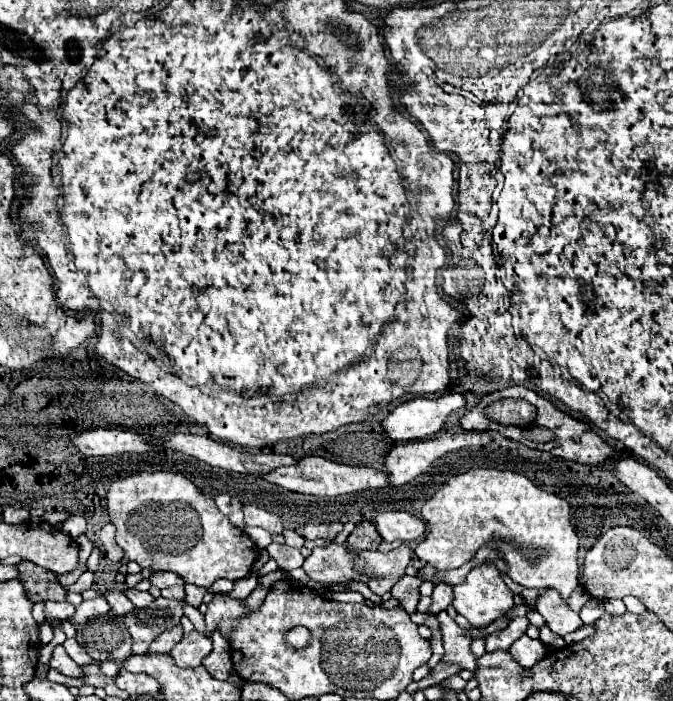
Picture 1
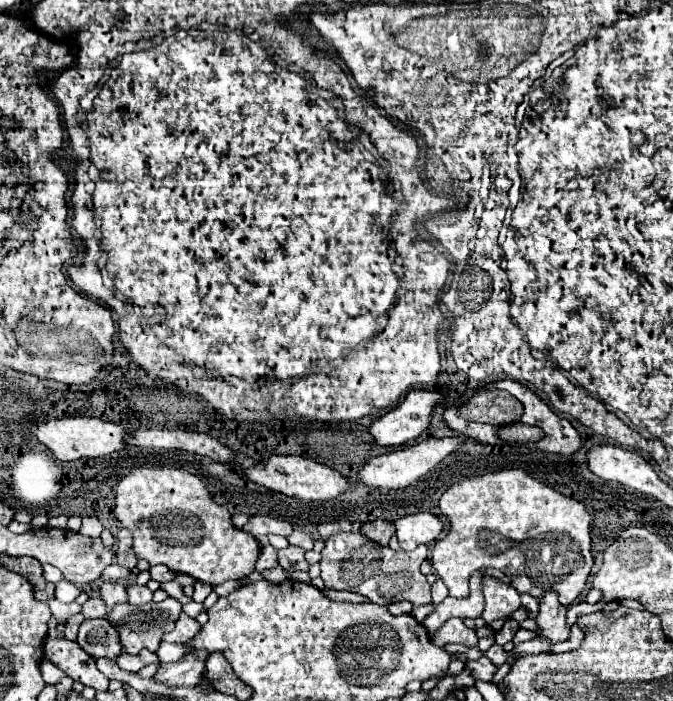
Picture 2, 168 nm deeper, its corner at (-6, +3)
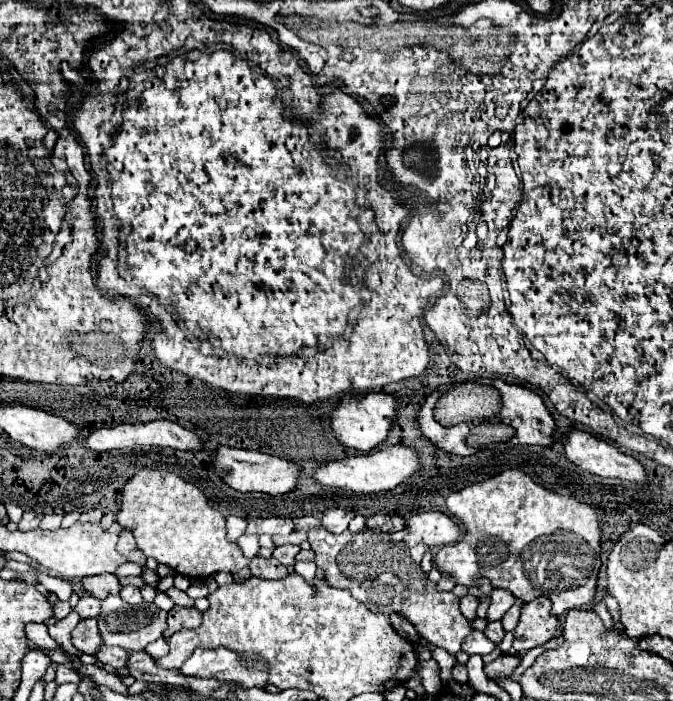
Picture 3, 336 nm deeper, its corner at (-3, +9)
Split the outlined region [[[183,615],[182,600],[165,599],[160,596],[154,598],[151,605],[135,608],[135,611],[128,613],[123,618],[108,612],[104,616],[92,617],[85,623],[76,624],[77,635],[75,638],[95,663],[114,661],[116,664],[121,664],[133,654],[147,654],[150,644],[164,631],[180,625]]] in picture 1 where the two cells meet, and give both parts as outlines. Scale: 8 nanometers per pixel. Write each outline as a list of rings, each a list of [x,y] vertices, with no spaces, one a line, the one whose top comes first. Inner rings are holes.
[[[161,596],[154,598],[151,605],[128,613],[123,620],[133,639],[132,654],[147,654],[150,644],[164,631],[180,625],[183,615],[182,600]]]
[[[108,612],[76,624],[76,630],[76,640],[95,663],[114,661],[121,664],[133,655],[133,639],[122,616]]]

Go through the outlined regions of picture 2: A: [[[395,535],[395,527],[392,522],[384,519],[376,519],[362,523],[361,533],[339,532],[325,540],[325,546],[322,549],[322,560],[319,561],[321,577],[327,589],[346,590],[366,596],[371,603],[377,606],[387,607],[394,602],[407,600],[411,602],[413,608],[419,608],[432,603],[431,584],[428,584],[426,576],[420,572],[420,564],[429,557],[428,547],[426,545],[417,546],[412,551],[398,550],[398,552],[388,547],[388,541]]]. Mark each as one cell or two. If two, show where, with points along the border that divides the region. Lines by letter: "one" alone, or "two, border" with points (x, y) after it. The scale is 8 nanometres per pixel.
A: two, border (361, 533), (379, 544), (387, 546)

